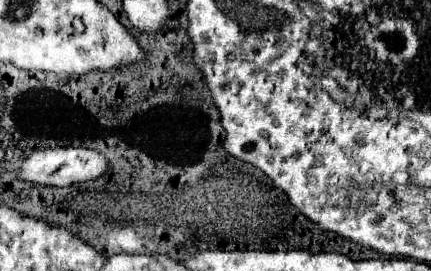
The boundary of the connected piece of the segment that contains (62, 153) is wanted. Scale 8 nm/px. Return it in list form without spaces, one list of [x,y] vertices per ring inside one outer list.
[[[44,148],[36,150],[32,156],[28,156],[22,164],[20,178],[30,180],[34,184],[44,184],[44,186],[72,186],[72,184],[82,184],[82,182],[92,182],[102,178],[104,174],[110,172],[110,162],[96,150],[88,148]]]

